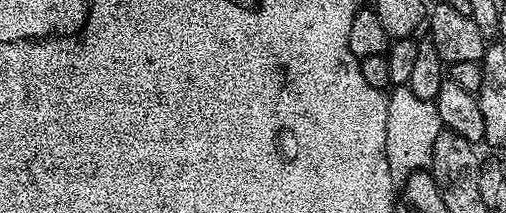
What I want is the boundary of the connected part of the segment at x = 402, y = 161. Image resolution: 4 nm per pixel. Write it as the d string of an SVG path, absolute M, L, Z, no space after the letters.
M413 38L396 39L391 42L390 49L385 54L391 84L402 83L402 87L396 88L397 86L395 86L389 92L386 101L388 105L386 156L388 157L388 169L392 173L395 184L398 185L401 185L412 173L429 168L437 135L444 129L434 101L424 97L416 97L416 93L412 93L409 86L406 86L412 77L417 48L418 43Z

